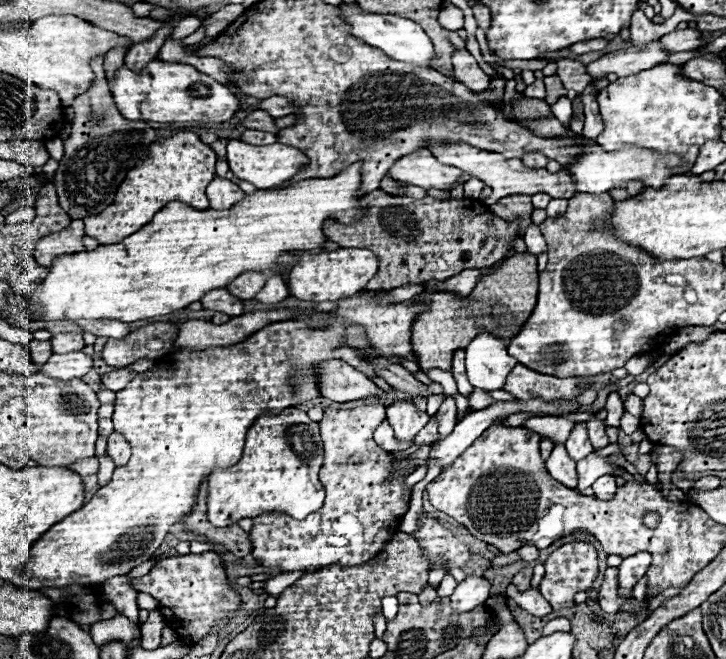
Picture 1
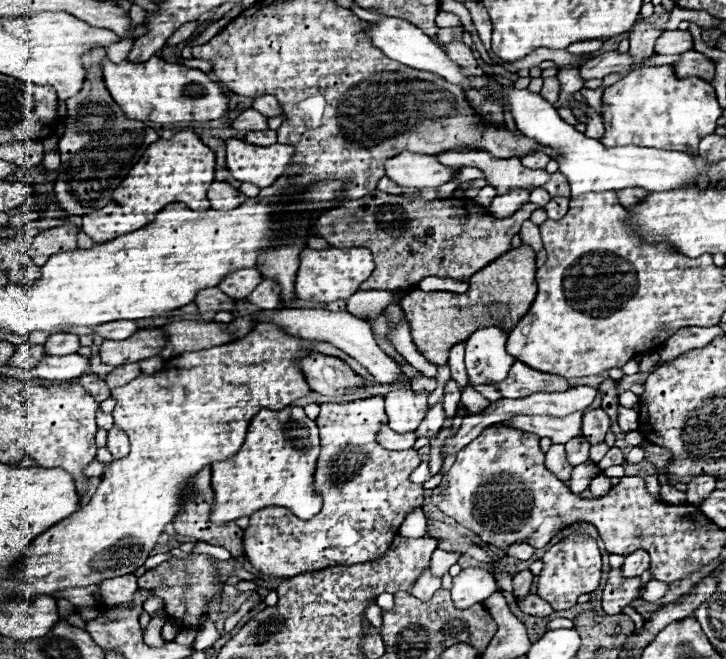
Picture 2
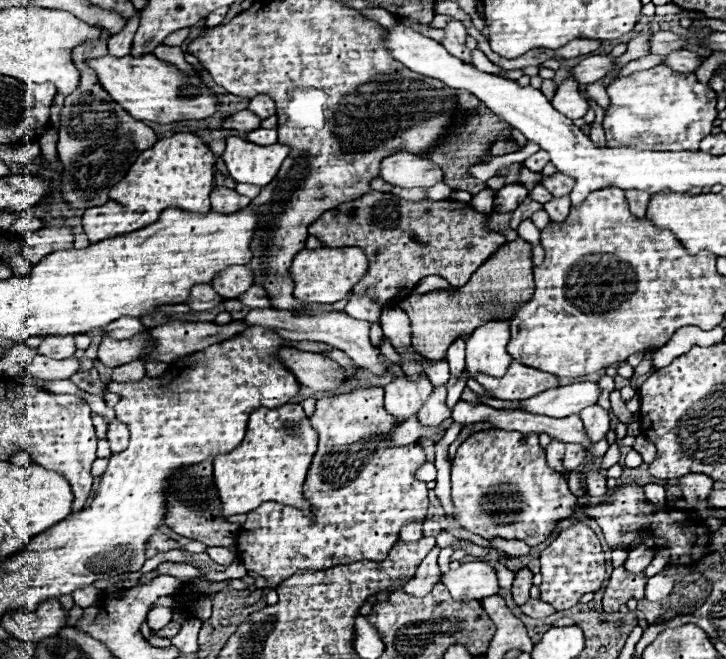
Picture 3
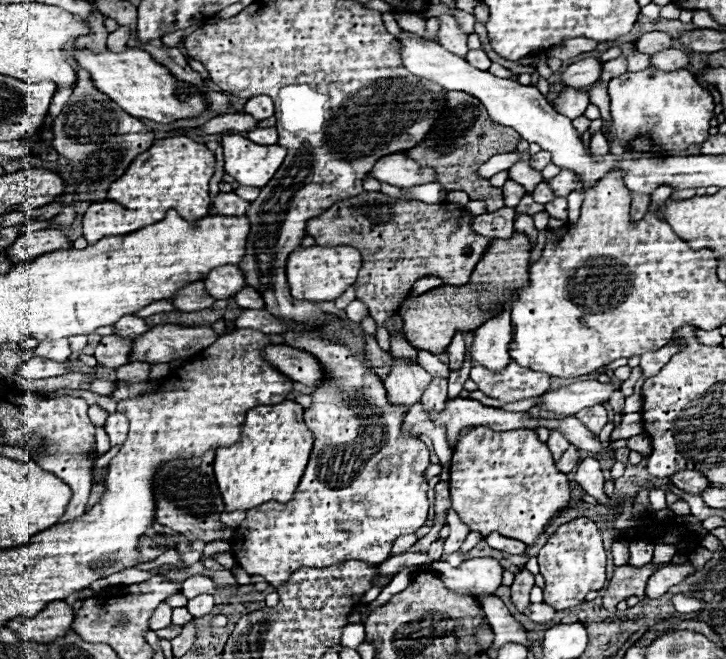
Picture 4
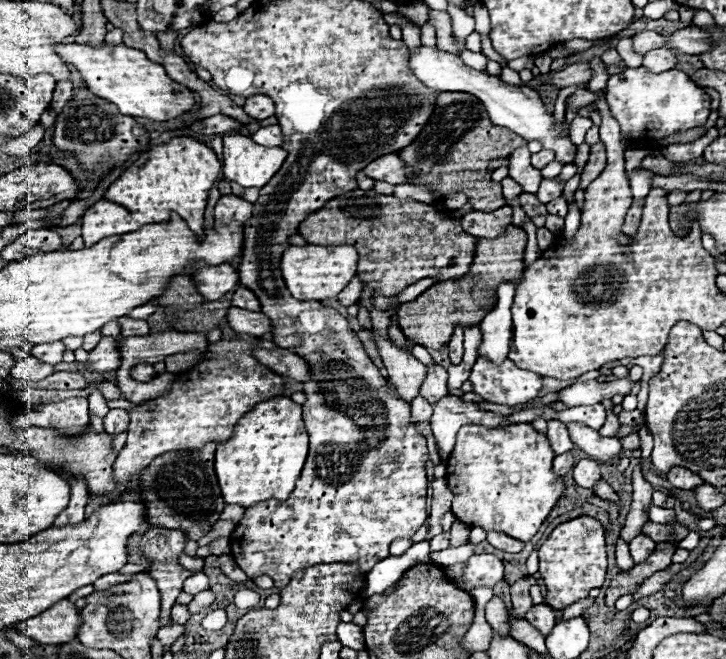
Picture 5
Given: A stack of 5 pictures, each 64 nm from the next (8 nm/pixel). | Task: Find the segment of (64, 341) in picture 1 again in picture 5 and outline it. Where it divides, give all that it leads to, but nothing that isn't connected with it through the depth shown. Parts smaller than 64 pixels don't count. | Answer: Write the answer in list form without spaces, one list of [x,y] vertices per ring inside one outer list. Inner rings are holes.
[[[62,340],[54,342],[54,344],[36,344],[32,348],[32,354],[42,360],[42,362],[48,362],[48,364],[58,364],[62,362],[62,356],[66,352],[66,346],[62,344]]]

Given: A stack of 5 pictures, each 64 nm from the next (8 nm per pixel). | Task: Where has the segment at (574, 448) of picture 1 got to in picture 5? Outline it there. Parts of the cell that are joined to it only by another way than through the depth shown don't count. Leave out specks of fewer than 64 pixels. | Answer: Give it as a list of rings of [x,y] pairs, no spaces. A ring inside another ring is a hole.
[[[564,452],[564,454],[554,458],[554,472],[560,474],[560,476],[564,476],[568,470],[572,470],[572,466],[574,466],[572,452]]]

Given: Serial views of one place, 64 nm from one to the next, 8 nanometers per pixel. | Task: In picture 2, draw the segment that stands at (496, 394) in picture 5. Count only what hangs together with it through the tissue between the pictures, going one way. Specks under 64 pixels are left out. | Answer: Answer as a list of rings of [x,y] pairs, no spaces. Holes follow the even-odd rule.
[[[514,362],[508,378],[500,384],[494,384],[494,388],[498,388],[504,398],[526,398],[536,392],[564,392],[570,388],[570,384],[562,376],[538,372],[526,368],[522,362]]]

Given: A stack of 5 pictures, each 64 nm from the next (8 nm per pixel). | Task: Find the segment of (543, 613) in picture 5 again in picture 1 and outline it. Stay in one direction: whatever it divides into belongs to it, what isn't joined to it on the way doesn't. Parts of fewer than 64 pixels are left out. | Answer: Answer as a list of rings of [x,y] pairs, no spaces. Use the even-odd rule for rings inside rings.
[[[508,584],[506,596],[512,598],[512,600],[514,600],[520,608],[524,608],[528,614],[546,616],[546,614],[552,612],[550,604],[544,600],[544,596],[538,592],[538,588],[528,588],[526,592],[518,592],[518,588],[514,588],[514,584]]]

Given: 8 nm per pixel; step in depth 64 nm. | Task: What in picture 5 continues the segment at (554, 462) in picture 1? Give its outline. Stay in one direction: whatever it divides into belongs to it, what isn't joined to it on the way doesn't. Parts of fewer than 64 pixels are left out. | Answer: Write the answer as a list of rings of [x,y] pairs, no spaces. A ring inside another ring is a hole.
[[[548,420],[548,434],[546,436],[548,436],[548,442],[556,454],[564,454],[564,452],[572,450],[572,446],[574,446],[570,442],[566,426],[558,420]]]

